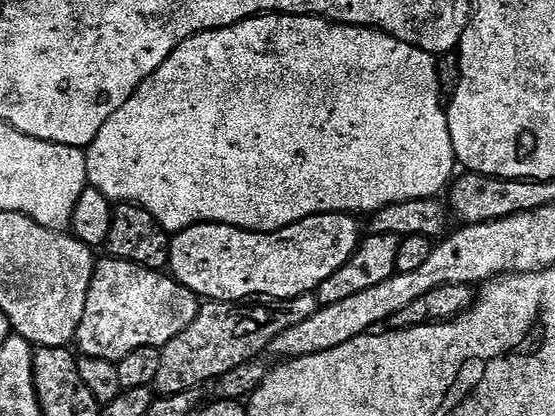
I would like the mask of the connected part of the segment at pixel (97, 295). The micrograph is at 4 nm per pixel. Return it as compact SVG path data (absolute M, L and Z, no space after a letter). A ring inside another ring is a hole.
M111 258L97 259L92 270L92 281L90 282L90 290L88 291L88 301L86 302L86 310L82 314L82 320L76 330L76 338L74 341L75 347L80 347L78 350L80 356L93 356L94 358L102 358L118 362L122 358L126 358L126 354L130 354L130 350L138 350L139 348L158 348L161 349L164 345L171 342L176 335L182 334L184 330L192 322L198 314L202 305L201 297L194 295L186 286L182 286L177 280L173 280L171 275L165 274L163 271L155 268L143 268L134 262L126 262L125 260L114 260Z

